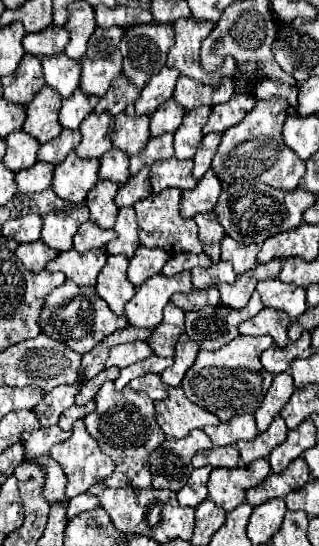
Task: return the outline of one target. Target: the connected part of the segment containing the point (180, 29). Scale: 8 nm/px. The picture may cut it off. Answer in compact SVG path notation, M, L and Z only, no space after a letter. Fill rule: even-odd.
M180 18L172 24L172 28L174 28L174 44L168 50L168 60L166 60L168 68L176 68L182 76L194 78L210 86L220 84L224 76L236 74L236 62L232 60L232 56L226 58L224 66L214 74L206 74L200 68L200 44L212 32L214 24Z

